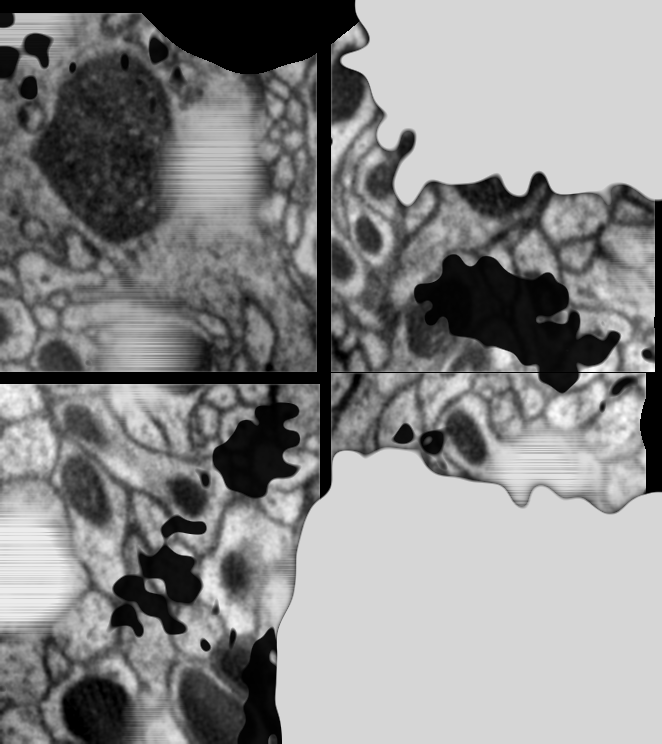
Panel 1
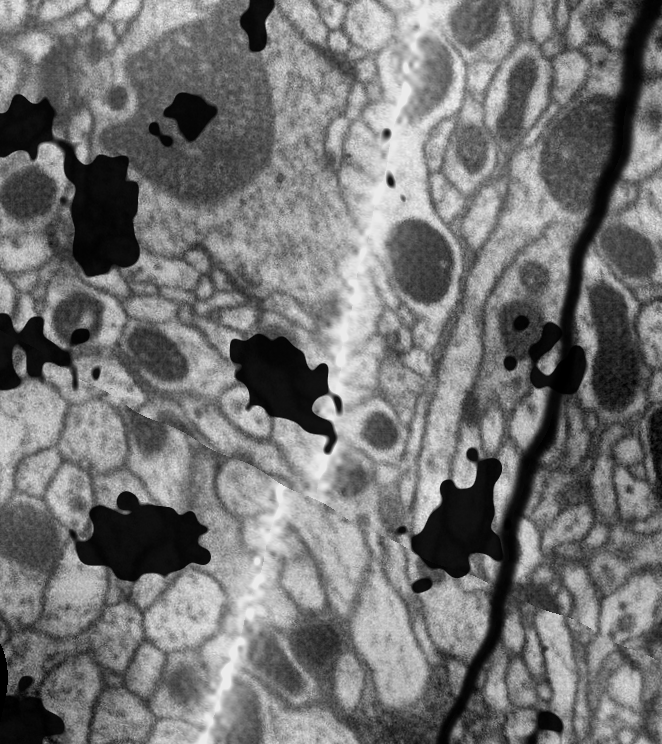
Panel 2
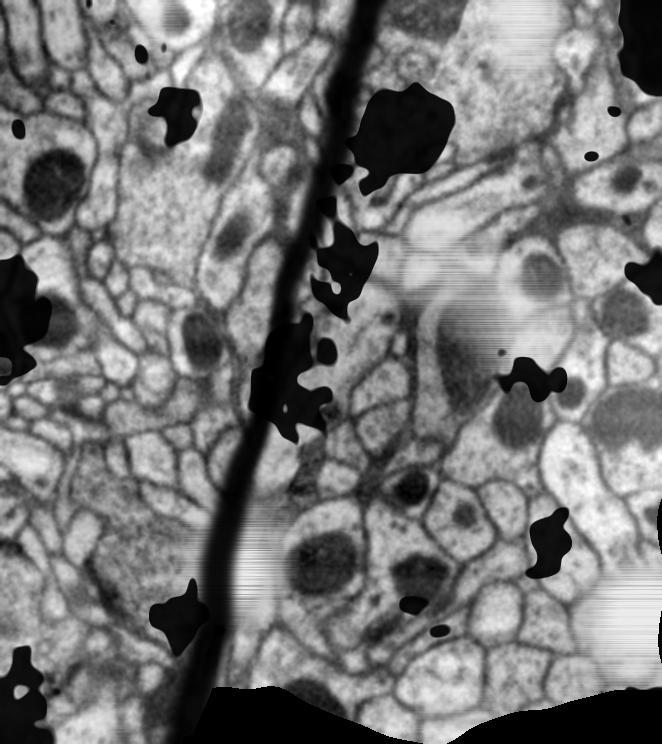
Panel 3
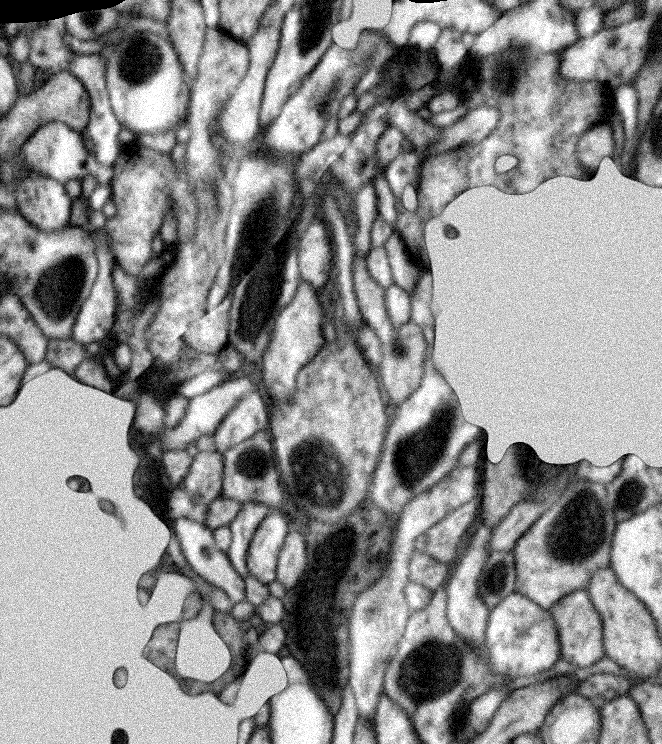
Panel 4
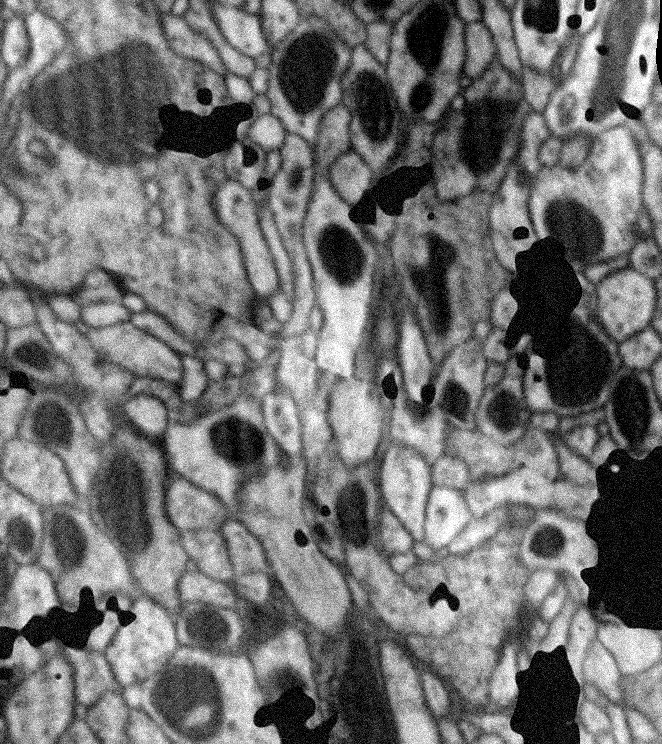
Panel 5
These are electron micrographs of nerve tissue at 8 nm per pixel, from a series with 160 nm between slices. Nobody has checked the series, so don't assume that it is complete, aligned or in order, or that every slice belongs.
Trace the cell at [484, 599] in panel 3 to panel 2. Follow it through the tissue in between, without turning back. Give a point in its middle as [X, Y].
[143, 677]

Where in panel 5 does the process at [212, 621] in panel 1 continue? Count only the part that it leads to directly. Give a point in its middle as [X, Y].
[195, 587]

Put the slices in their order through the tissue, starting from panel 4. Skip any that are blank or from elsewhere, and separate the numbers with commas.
4, 3, 5, 2, 1

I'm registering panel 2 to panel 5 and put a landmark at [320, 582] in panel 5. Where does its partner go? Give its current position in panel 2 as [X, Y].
[379, 595]

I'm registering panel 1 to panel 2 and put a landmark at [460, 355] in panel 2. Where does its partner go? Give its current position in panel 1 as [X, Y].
[367, 367]

